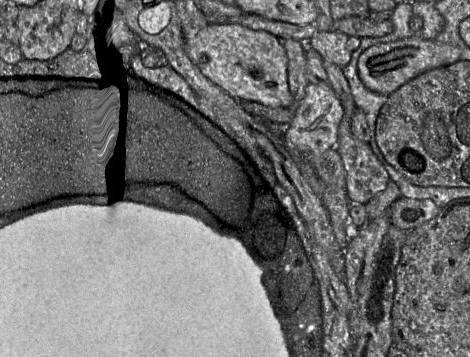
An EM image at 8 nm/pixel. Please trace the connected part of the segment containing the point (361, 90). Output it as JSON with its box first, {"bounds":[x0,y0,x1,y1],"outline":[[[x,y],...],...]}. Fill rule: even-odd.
{"bounds":[342,50,388,139],"outline":[[[361,50],[353,52],[349,64],[342,71],[349,83],[357,110],[363,111],[366,115],[371,139],[371,137],[375,137],[376,121],[388,96],[369,90],[361,81],[358,73],[360,53]]]}

